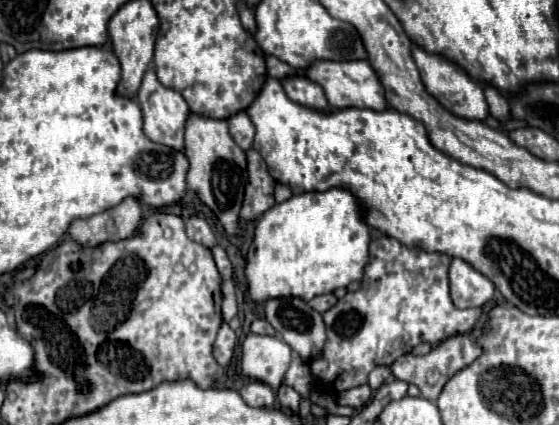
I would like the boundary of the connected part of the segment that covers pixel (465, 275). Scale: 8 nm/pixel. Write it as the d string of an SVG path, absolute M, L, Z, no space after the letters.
M452 259L448 279L450 297L458 309L482 307L494 297L494 283L462 259Z

